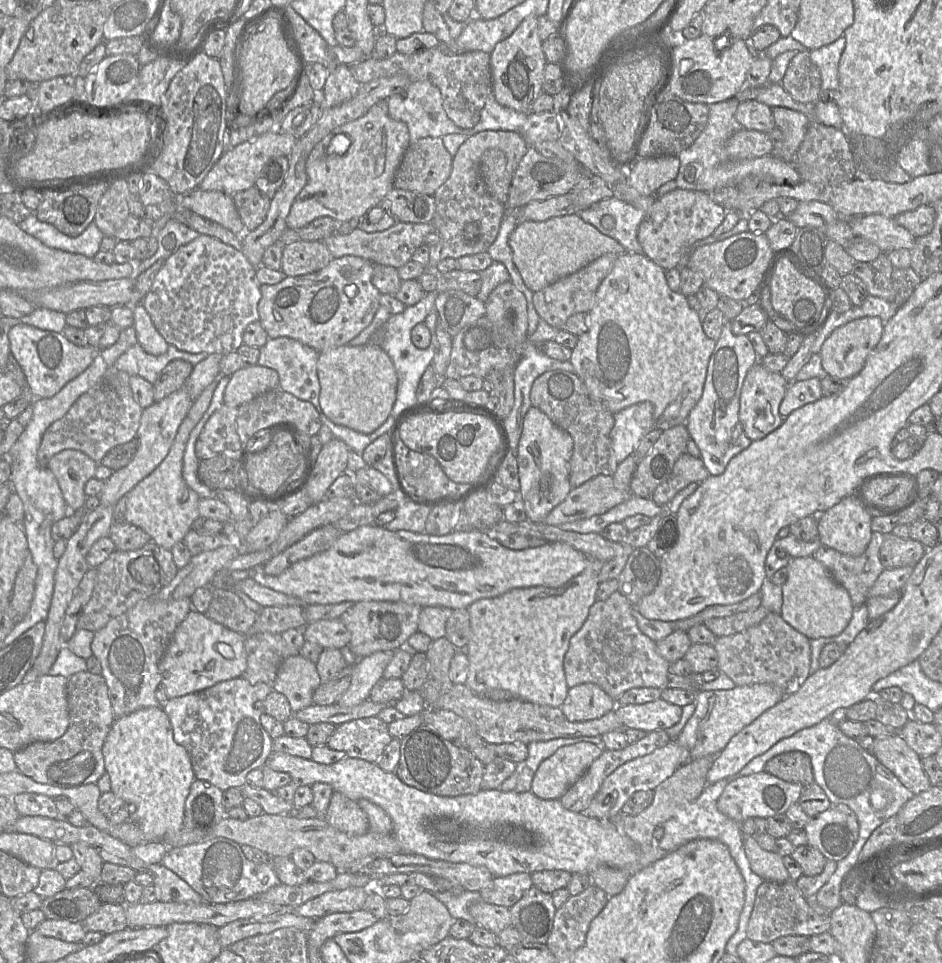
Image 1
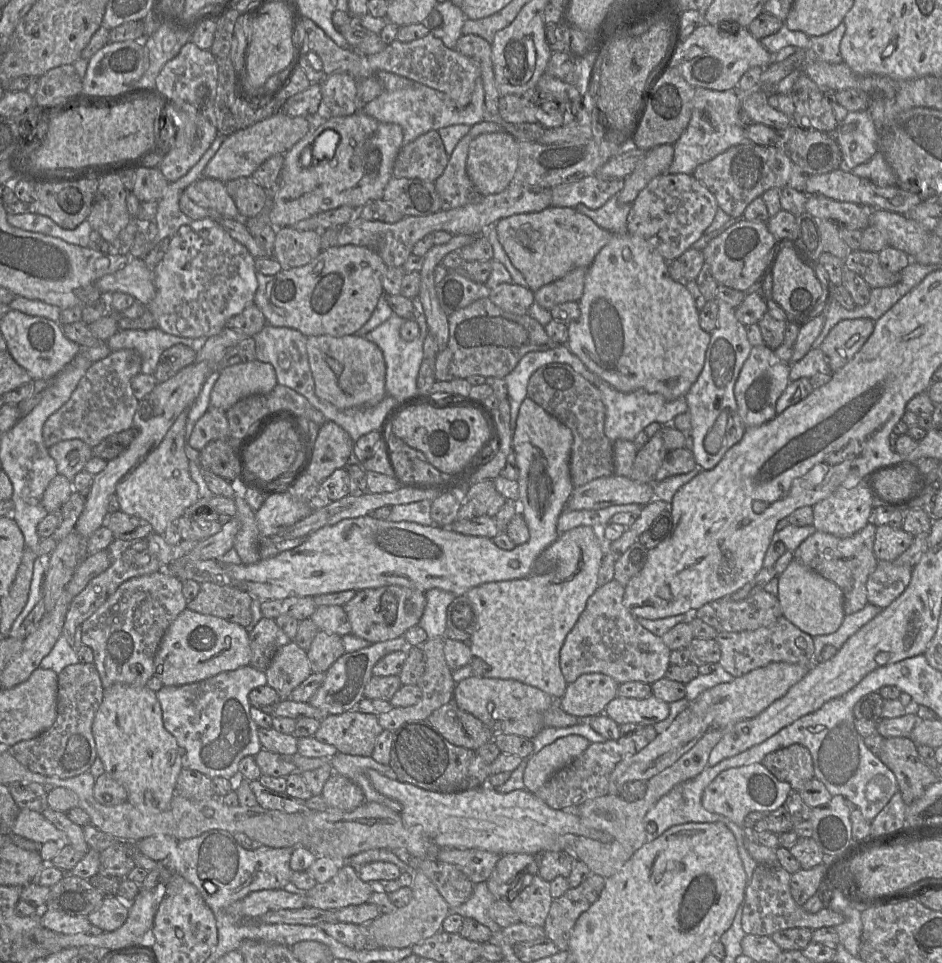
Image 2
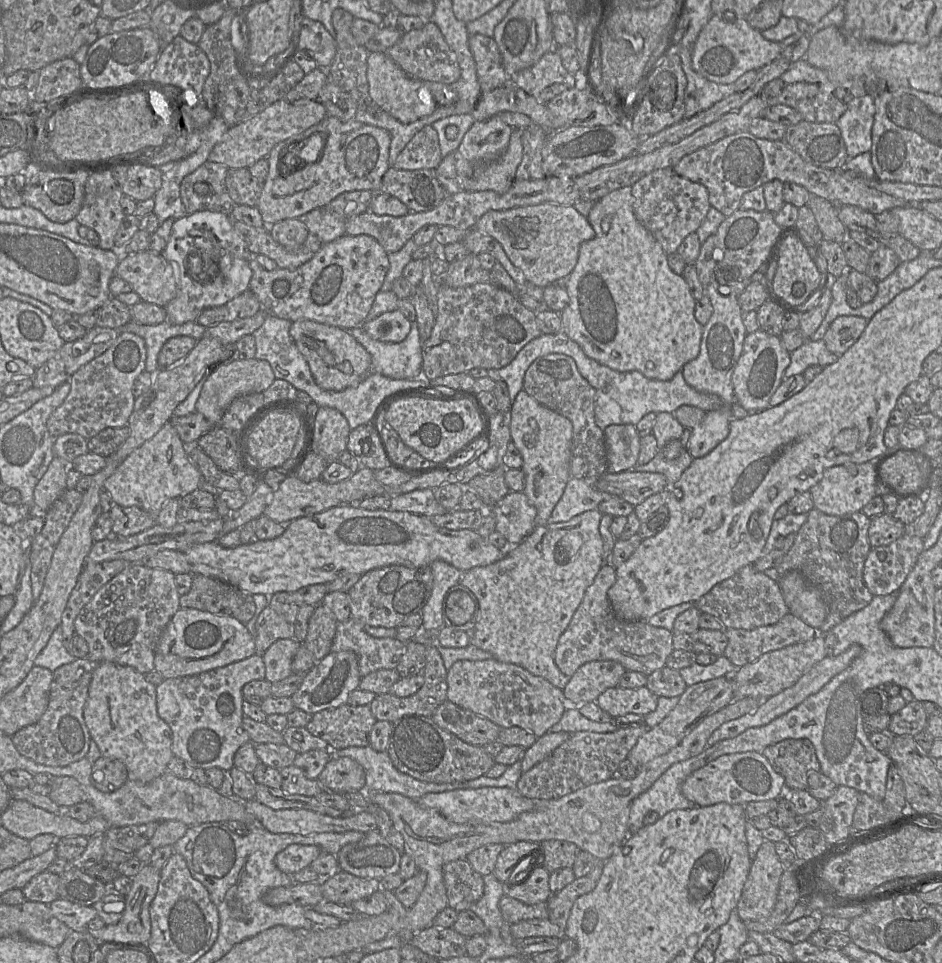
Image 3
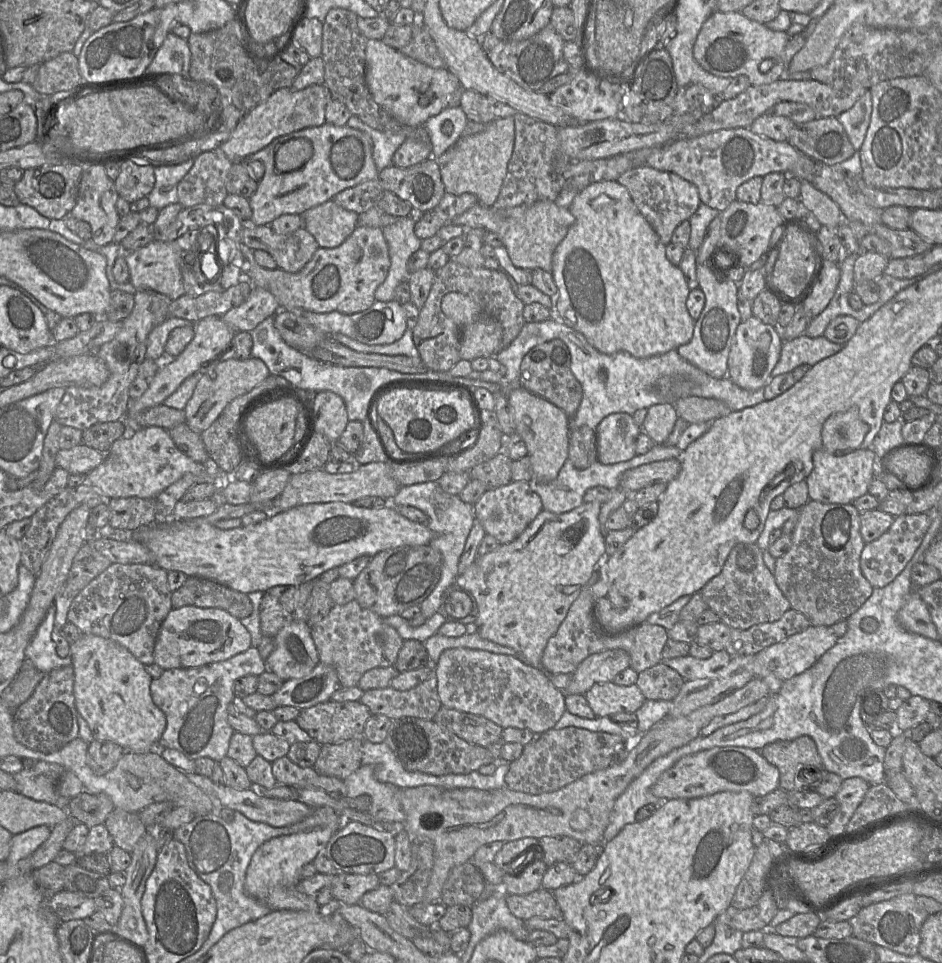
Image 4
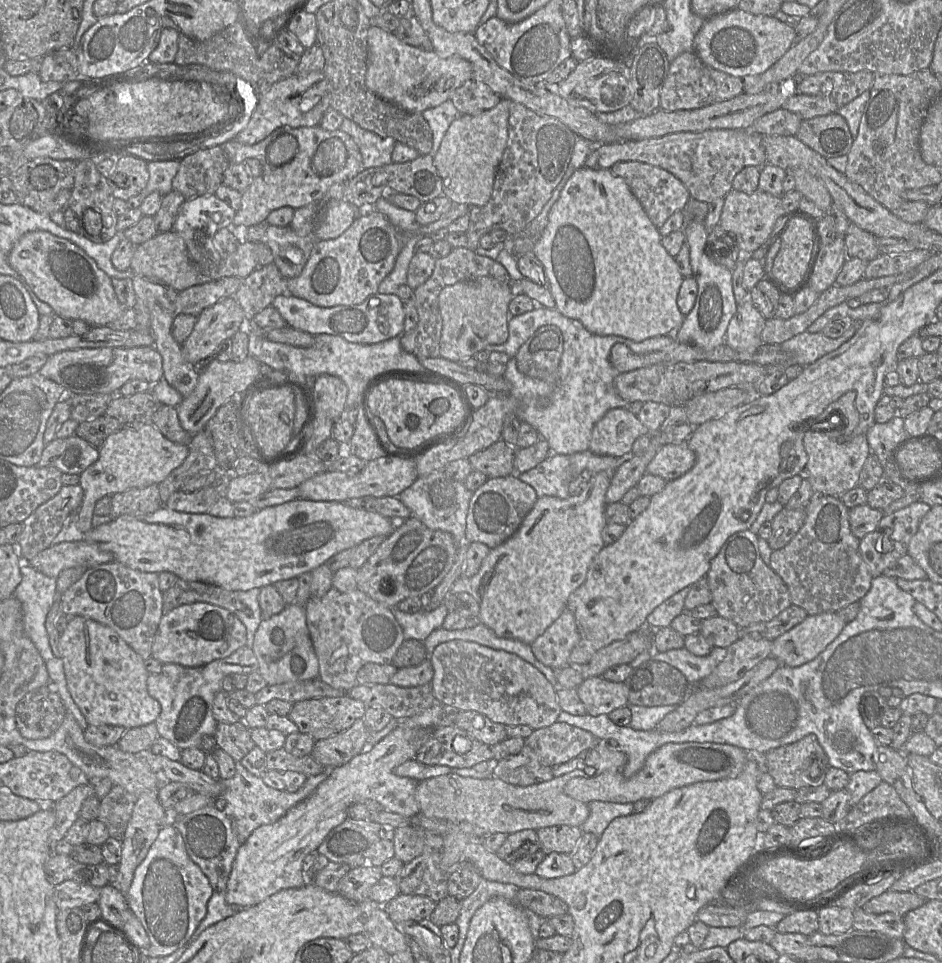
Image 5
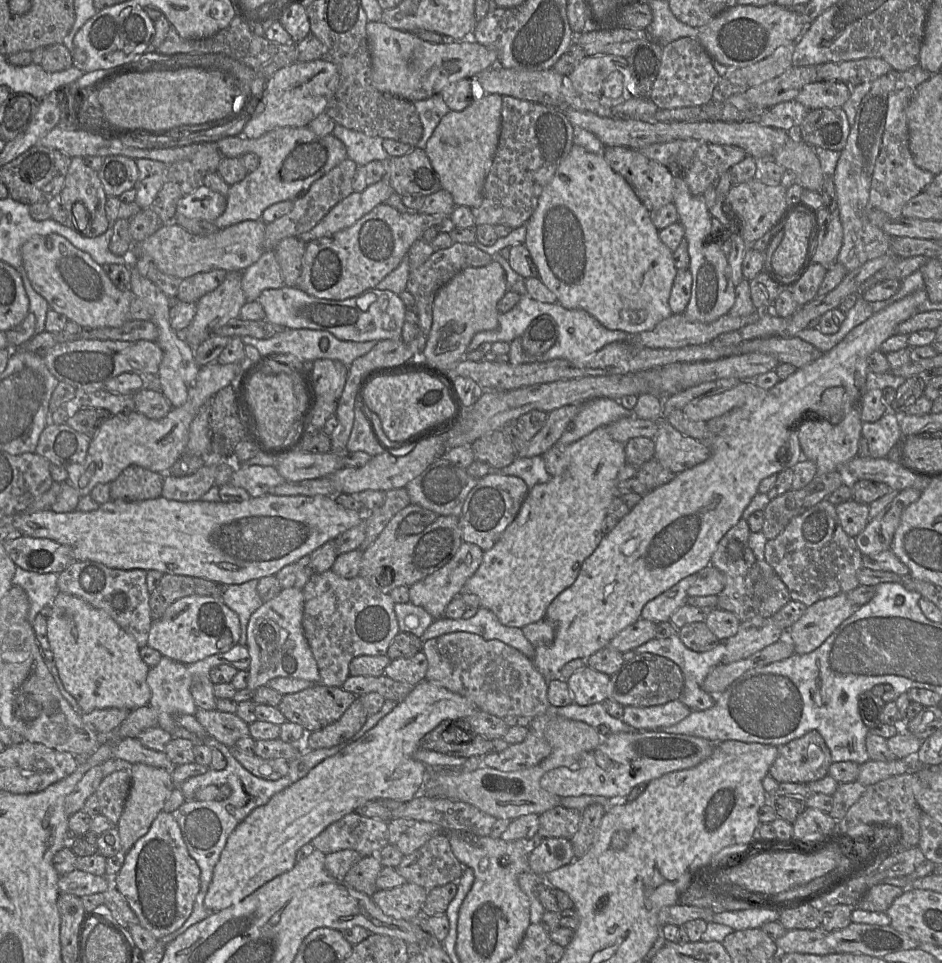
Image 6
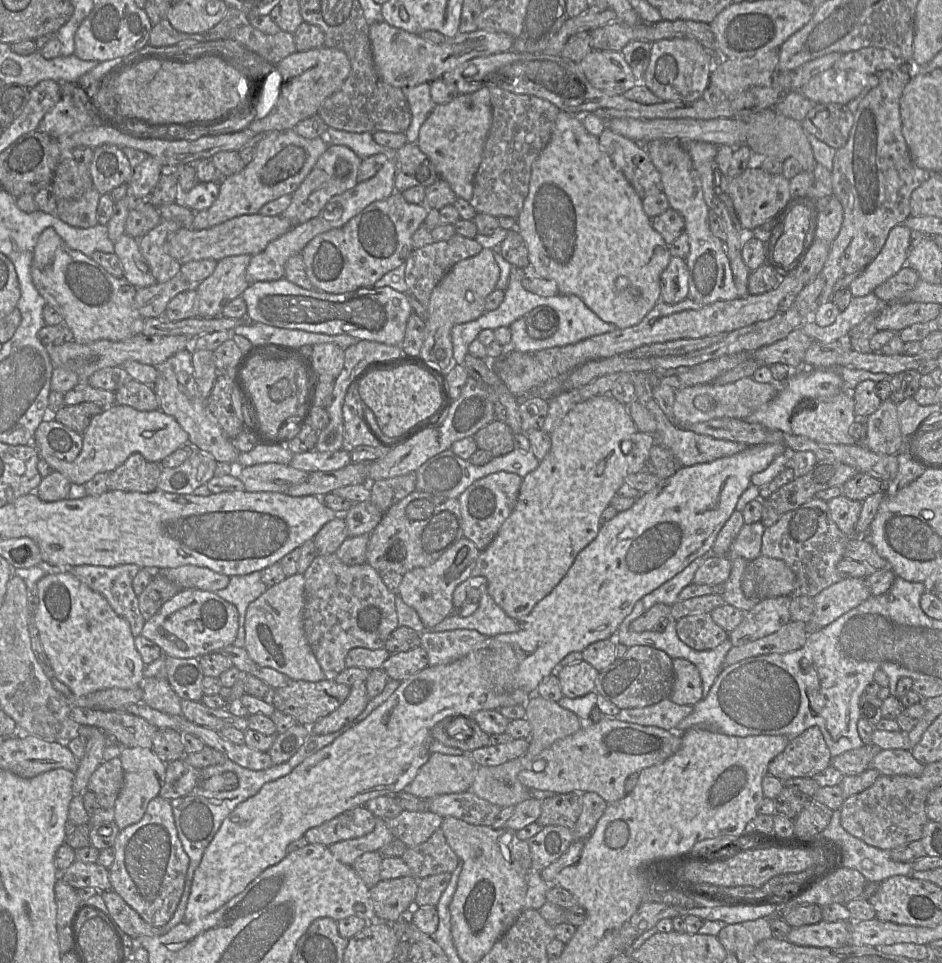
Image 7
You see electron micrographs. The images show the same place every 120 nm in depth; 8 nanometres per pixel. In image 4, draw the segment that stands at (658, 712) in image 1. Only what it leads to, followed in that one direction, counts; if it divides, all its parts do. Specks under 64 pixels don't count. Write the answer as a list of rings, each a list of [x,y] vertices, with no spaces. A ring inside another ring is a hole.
[[[613,682],[594,684],[584,696],[596,717],[635,713],[646,701],[637,685],[619,686]]]

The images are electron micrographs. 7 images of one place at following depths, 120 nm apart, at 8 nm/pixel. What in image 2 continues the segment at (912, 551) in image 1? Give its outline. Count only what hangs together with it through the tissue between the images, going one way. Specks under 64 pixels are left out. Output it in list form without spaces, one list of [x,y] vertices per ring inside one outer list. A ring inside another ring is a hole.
[[[889,524],[876,528],[873,551],[878,561],[895,561],[912,544],[914,536]]]

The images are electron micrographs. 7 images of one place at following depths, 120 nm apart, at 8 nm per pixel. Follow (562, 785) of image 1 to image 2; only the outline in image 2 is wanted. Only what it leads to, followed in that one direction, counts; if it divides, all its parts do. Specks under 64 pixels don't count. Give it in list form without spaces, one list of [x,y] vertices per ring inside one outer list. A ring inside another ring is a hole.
[[[571,734],[534,752],[527,759],[523,775],[525,789],[535,793],[554,773],[582,754],[590,743],[581,735]]]

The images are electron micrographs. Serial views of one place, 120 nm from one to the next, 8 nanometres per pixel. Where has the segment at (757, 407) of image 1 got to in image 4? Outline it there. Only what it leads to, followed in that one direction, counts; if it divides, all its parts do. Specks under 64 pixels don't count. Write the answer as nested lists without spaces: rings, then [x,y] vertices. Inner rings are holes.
[[[755,316],[742,321],[737,327],[735,341],[729,352],[727,378],[746,390],[763,389],[772,378],[771,374],[780,358],[782,344],[783,340],[777,327],[765,324]]]

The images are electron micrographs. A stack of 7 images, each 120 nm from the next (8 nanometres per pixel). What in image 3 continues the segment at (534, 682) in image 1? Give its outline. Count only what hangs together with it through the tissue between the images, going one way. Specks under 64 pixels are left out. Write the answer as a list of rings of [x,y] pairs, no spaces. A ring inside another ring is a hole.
[[[599,509],[589,510],[566,522],[536,527],[522,542],[509,546],[499,561],[464,572],[459,585],[473,592],[478,605],[478,618],[471,643],[490,652],[493,659],[519,665],[564,690],[570,678],[557,667],[555,650],[560,636],[581,604],[586,589],[604,564],[603,539],[599,531],[602,515]]]

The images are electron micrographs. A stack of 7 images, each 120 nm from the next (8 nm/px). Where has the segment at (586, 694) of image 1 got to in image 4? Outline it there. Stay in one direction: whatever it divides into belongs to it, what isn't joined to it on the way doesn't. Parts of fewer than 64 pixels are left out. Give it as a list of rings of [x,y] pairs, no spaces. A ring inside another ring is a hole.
[[[612,649],[588,656],[572,674],[572,680],[564,691],[567,694],[584,695],[594,684],[612,682],[618,673],[630,667],[630,655],[622,649]]]

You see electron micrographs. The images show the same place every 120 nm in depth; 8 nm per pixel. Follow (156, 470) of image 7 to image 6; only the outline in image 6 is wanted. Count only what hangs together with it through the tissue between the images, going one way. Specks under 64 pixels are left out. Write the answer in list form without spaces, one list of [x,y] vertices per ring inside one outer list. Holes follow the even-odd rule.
[[[130,465],[110,483],[111,500],[143,501],[162,495],[163,474]]]

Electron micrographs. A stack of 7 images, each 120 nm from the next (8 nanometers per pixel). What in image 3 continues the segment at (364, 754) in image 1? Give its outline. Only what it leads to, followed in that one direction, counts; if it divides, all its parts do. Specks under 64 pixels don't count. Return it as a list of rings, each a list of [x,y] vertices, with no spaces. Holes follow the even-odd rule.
[[[343,704],[336,708],[329,708],[312,715],[310,722],[305,727],[312,735],[317,736],[328,743],[332,752],[341,749],[369,745],[370,731],[377,719],[372,714],[369,705],[351,706]]]

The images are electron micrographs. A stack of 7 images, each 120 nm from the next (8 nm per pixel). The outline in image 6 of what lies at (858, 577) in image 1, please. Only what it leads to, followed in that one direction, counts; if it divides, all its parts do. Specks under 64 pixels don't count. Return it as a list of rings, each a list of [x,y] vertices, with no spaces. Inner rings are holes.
[[[826,499],[794,517],[781,534],[765,544],[765,561],[786,585],[791,599],[808,607],[860,586],[857,574],[863,568],[862,557],[855,538],[844,532],[836,507]]]

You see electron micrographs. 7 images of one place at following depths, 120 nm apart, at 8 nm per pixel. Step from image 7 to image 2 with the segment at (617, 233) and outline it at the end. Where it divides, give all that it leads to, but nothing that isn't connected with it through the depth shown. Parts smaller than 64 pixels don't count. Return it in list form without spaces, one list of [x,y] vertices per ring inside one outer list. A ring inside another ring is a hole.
[[[673,145],[657,146],[646,153],[630,175],[616,198],[621,204],[632,204],[639,193],[655,177],[667,173],[674,159]],[[629,233],[624,235],[614,234],[607,245],[596,255],[593,263],[589,266],[585,277],[584,291],[578,302],[580,316],[577,320],[567,325],[567,346],[585,366],[615,389],[621,392],[631,392],[643,389],[650,393],[659,393],[668,400],[685,396],[691,386],[698,379],[705,362],[705,354],[710,342],[710,334],[700,327],[699,311],[691,294],[683,283],[674,281],[668,272],[668,262],[647,242]]]

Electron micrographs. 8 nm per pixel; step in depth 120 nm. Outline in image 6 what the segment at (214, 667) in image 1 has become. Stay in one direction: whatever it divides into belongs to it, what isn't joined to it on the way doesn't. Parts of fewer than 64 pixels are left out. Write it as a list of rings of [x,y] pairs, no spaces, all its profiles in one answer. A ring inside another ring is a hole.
[[[191,595],[176,600],[160,618],[152,622],[147,642],[162,656],[180,663],[191,664],[230,650],[238,644],[240,634],[238,615],[222,599]]]

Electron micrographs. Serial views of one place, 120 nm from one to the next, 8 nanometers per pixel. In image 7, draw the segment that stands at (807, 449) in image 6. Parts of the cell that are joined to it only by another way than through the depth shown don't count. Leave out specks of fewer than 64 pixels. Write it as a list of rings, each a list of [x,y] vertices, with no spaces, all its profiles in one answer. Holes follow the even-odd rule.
[[[845,388],[833,397],[819,398],[817,400],[803,399],[796,406],[797,412],[790,416],[792,433],[809,438],[823,444],[854,445],[857,441],[850,435],[849,427],[854,423],[854,389]]]

